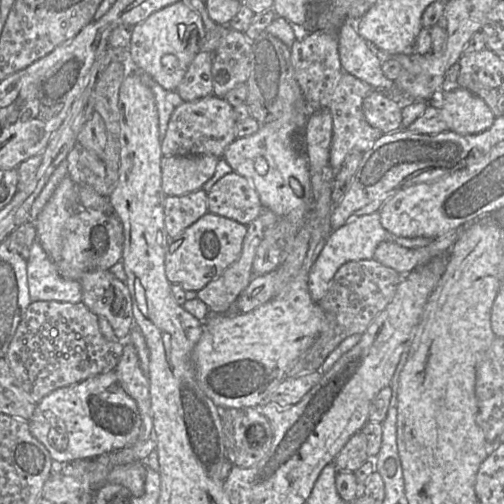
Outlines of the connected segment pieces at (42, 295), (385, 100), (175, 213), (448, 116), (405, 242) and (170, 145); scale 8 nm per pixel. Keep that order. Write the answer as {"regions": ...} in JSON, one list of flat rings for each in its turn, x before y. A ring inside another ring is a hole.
{"regions":[[[33,242,27,260,27,281,31,301,58,301,79,303,82,287,79,281,61,277,56,264,45,250]],[[374,89,363,100,362,107,367,122,382,134,401,129,402,103,397,102,390,94]],[[202,189,181,196,166,196,164,223,168,236,181,234,207,212,207,192]],[[461,87,448,92,439,91,438,94,444,117,449,124,449,130,461,135,470,135,481,133,492,126,496,117,487,104,477,95]],[[379,212,355,217,331,232,321,253,311,266,308,277,310,296,314,302,318,303,328,292,331,280,343,264,373,259,376,247,382,242,391,242,405,248,416,249,429,245,432,240,425,237,404,238,388,232,381,225]],[[214,94,198,99,196,101,184,101,172,113,168,123,165,137,161,141,161,152,163,156,187,156,187,155,213,155,222,158,230,143,236,139,235,113,233,106,223,97]]]}

